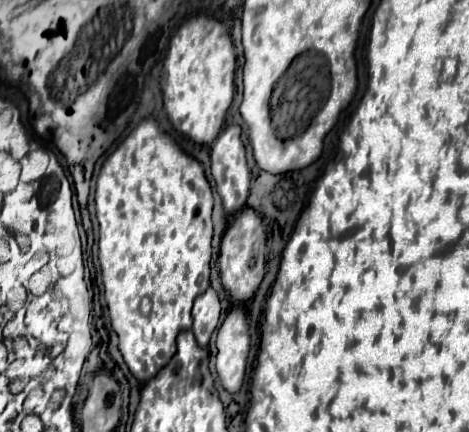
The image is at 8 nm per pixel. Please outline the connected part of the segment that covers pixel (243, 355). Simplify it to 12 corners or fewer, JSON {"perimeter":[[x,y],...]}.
{"perimeter":[[243,308],[227,314],[217,334],[221,386],[235,394],[249,356]]}

